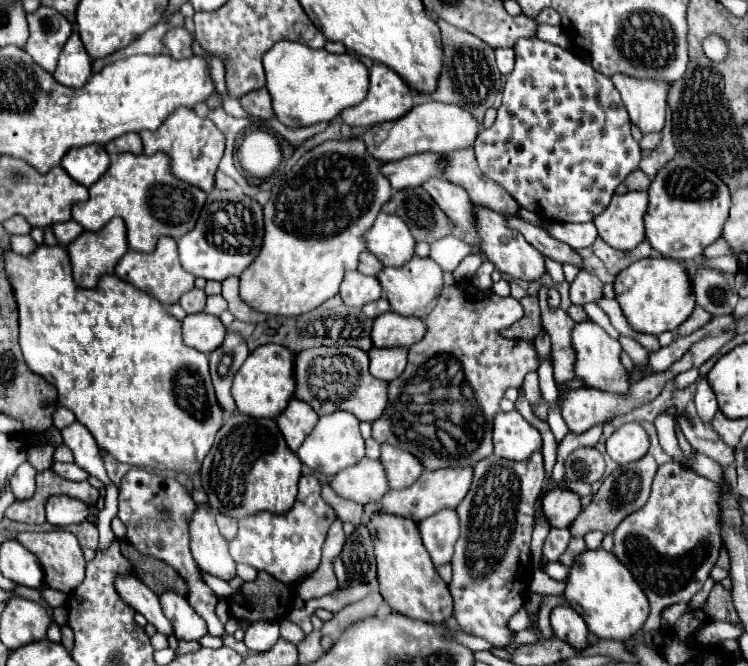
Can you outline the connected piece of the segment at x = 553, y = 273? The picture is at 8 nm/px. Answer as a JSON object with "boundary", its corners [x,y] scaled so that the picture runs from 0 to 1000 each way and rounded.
{"boundary":[[[729,387],[729,399],[731,399],[731,408],[734,408],[734,414],[739,417],[742,426],[750,426],[750,423],[755,420],[755,417],[753,417],[753,402],[750,402],[745,393]]]}

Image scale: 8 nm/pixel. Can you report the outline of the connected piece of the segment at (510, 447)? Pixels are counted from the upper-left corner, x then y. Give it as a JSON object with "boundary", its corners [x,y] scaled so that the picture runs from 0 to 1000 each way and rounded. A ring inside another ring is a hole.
{"boundary":[[[691,616],[667,619],[659,643],[662,682],[678,691],[705,691],[726,673],[723,652]]]}

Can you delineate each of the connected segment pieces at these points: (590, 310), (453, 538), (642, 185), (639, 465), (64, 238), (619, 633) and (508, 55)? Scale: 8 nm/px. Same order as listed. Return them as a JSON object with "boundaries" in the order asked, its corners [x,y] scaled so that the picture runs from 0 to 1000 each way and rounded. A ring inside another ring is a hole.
{"boundaries":[[[[795,455],[782,456],[779,459],[782,468],[787,474],[790,482],[803,489],[818,508],[826,511],[826,498],[820,492],[813,474],[807,470],[802,461]]],[[[595,763],[592,769],[584,769],[582,775],[574,775],[560,784],[566,817],[574,829],[582,853],[595,850],[603,844],[606,820],[614,808],[614,775],[603,763]]],[[[849,255],[836,267],[836,282],[838,285],[865,285],[868,282],[868,264],[860,255]]],[[[870,682],[860,685],[852,694],[836,697],[836,700],[825,700],[806,721],[806,727],[803,727],[801,739],[793,745],[790,757],[785,763],[779,763],[777,772],[769,778],[769,784],[761,790],[763,802],[766,805],[782,805],[790,796],[803,796],[806,802],[820,799],[836,775],[841,775],[844,769],[854,766],[865,754],[865,745],[870,739],[870,724],[876,718],[876,709],[878,709],[878,694],[876,694],[876,688],[870,688]]],[[[100,330],[71,336],[71,351],[79,360],[79,366],[84,366],[84,369],[90,369],[95,360],[100,360],[108,348],[111,348],[111,339],[103,336]]],[[[806,823],[782,826],[779,832],[771,835],[766,850],[761,853],[761,865],[755,874],[758,907],[774,919],[787,949],[795,952],[798,958],[836,964],[860,943],[868,922],[868,904],[860,886],[854,883],[852,871],[833,847],[828,847],[828,841],[822,841],[820,829],[811,829]]],[[[664,72],[662,75],[662,84],[664,84],[664,99],[667,99],[667,108],[672,114],[683,111],[683,102],[689,102],[689,75],[686,72]]]]}

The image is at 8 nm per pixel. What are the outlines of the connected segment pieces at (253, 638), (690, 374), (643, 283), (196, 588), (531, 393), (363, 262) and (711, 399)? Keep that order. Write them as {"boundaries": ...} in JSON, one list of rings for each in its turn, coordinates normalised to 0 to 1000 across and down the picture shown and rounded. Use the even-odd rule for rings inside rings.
{"boundaries":[[[[341,934],[328,946],[328,970],[336,976],[360,976],[373,961],[373,934]]],[[[924,553],[924,556],[913,559],[913,562],[908,562],[905,571],[902,571],[905,574],[905,583],[916,583],[916,580],[926,577],[932,571],[932,565],[934,565],[934,553]]],[[[886,384],[852,390],[849,396],[828,408],[820,429],[822,429],[825,453],[830,456],[830,465],[838,474],[846,495],[876,505],[908,492],[924,474],[924,465],[929,465],[932,456],[918,402],[910,393]]],[[[175,703],[159,730],[159,778],[167,787],[167,811],[175,814],[189,832],[210,838],[226,847],[250,877],[250,904],[255,913],[277,934],[277,946],[285,955],[298,955],[298,937],[287,922],[290,892],[274,877],[269,856],[263,853],[253,826],[253,784],[263,757],[258,754],[253,736],[242,730],[234,718],[202,712],[189,703]]],[[[710,559],[702,565],[702,574],[699,574],[699,589],[702,589],[702,598],[707,604],[710,613],[715,613],[715,607],[721,607],[723,601],[723,586],[721,586],[721,571],[718,571],[718,562]]],[[[485,378],[477,405],[485,411],[493,411],[493,414],[504,414],[512,405],[512,396],[504,390],[504,384],[496,384],[496,378]]],[[[940,565],[937,574],[932,577],[932,592],[929,592],[929,610],[932,610],[932,622],[943,637],[951,637],[951,631],[956,628],[959,619],[959,601],[953,586],[945,577],[945,568]]]]}

